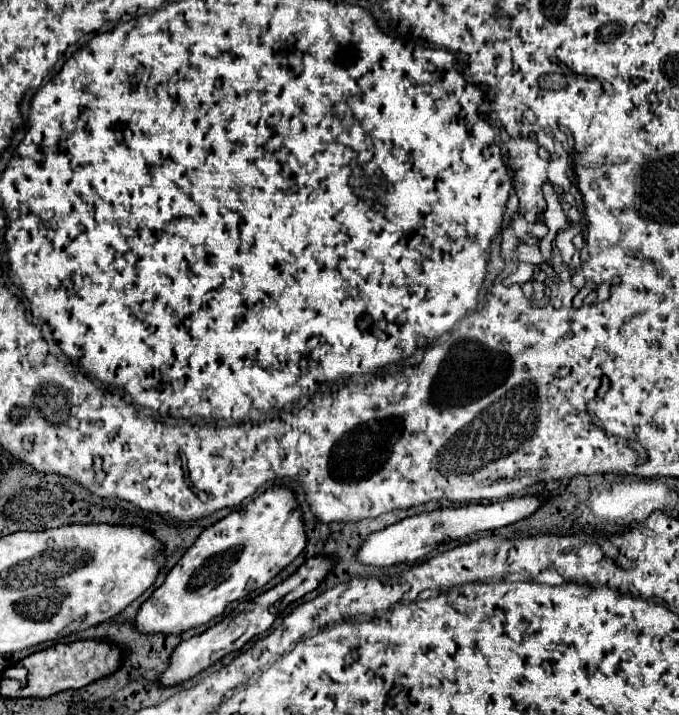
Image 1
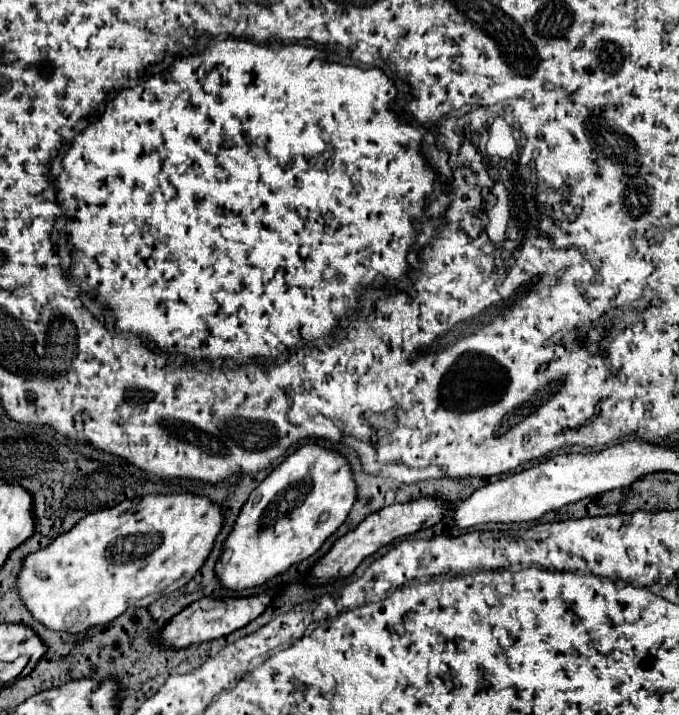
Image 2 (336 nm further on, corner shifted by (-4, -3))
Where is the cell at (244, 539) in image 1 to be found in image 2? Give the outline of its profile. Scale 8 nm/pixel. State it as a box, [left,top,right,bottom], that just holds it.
[215,443,357,589]

